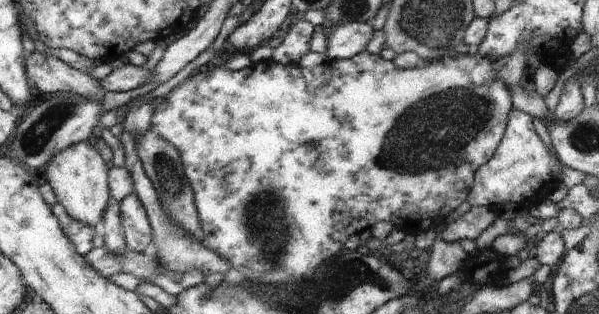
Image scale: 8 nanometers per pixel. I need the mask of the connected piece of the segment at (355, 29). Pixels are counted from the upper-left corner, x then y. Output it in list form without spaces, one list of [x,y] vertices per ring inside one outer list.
[[[371,22],[347,23],[338,26],[333,34],[327,37],[327,60],[347,60],[366,51],[369,40],[373,37],[374,29]]]

